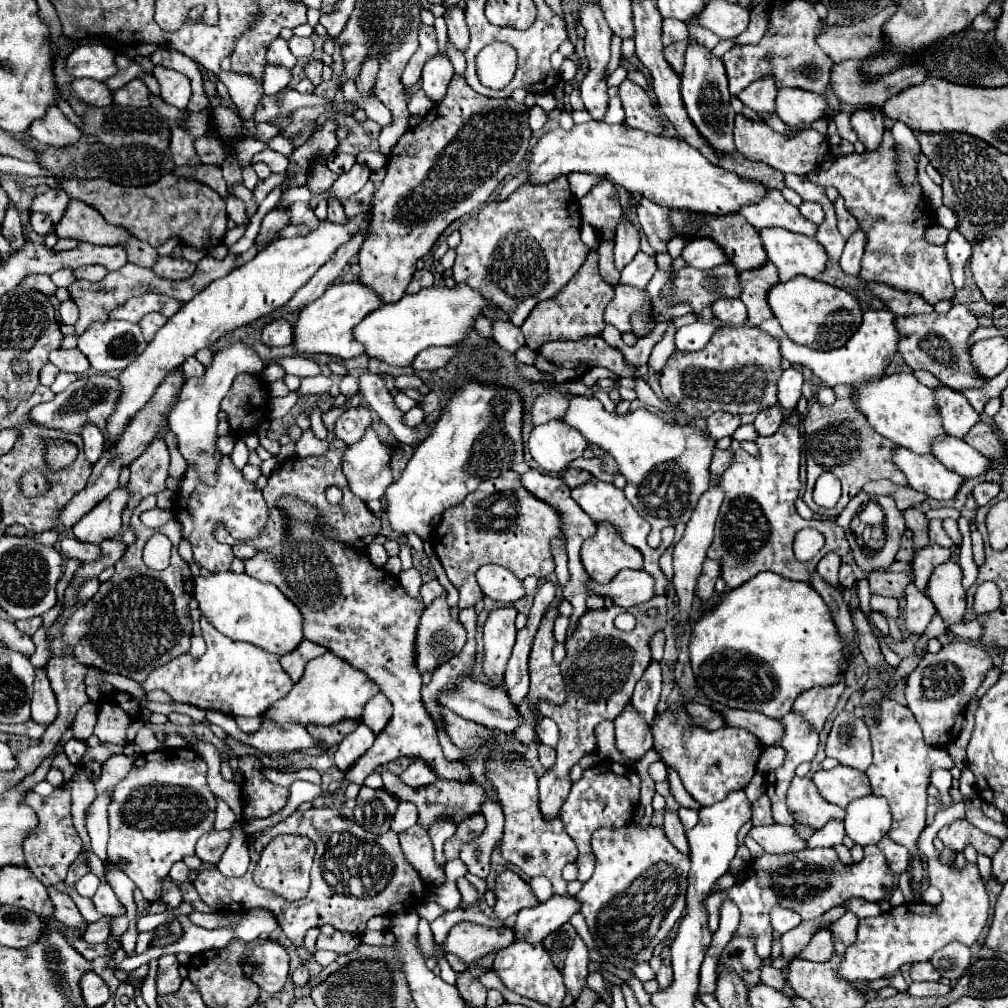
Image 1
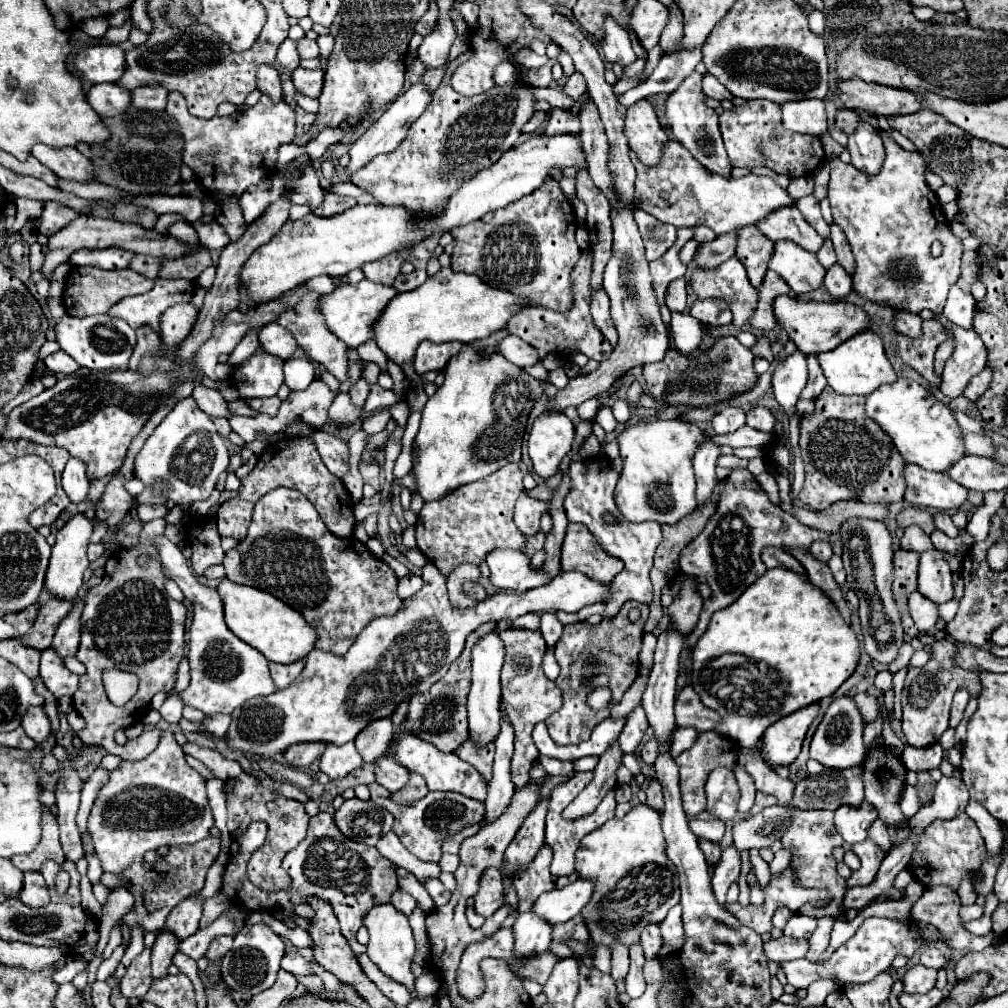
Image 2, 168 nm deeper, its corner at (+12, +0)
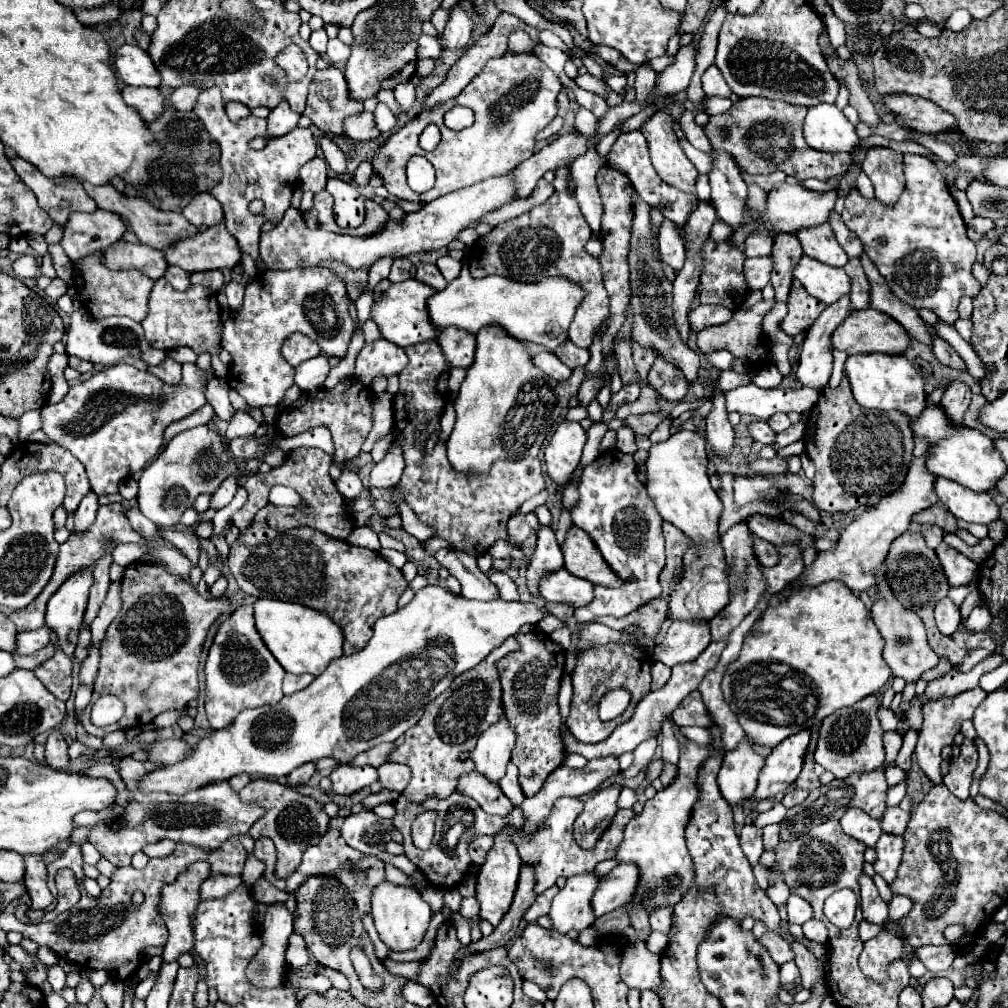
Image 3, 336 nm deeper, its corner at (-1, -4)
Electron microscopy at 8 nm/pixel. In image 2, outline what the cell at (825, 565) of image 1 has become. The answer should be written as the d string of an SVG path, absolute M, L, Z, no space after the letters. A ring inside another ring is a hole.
M814 542L810 546L810 554L816 558L816 560L822 560L822 562L828 562L832 558L832 546L826 544L826 542Z

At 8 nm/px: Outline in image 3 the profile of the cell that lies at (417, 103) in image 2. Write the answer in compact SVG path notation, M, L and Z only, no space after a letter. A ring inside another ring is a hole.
M501 12L499 18L497 18L495 24L493 24L493 30L481 34L481 36L461 54L461 58L451 66L451 70L449 70L447 78L443 80L443 84L439 84L439 86L427 96L427 100L423 102L423 110L429 110L429 108L433 108L435 104L441 104L441 102L447 102L447 100L453 100L455 96L459 96L459 92L483 70L483 64L487 64L487 60L499 58L499 56L505 54L505 50L507 50L507 36L509 36L509 32L517 29L525 30L532 38L538 38L538 31L535 28L523 24L517 16L511 16L511 14Z

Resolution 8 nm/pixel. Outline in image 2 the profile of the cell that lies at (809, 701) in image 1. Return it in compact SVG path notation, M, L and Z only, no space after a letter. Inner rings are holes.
M820 704L800 708L800 712L784 716L764 732L764 756L770 766L792 764L796 760L802 748L802 740L818 712Z

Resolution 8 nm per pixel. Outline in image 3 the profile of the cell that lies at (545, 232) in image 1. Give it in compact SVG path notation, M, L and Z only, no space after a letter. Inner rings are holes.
M569 166L556 170L555 178L551 182L555 192L547 202L495 226L487 236L479 238L471 248L469 268L471 276L475 278L499 274L519 282L535 282L543 276L557 274L579 282L585 288L587 296L577 308L575 320L569 328L569 340L575 346L589 350L597 328L609 316L609 296L601 280L599 260L585 252L585 242L591 238L591 228L579 210L575 194L571 193L567 180L569 173Z

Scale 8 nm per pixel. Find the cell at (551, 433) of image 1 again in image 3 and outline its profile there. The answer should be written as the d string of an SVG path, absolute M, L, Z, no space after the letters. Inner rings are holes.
M561 422L545 448L547 474L555 484L567 484L581 460L587 432L577 422Z

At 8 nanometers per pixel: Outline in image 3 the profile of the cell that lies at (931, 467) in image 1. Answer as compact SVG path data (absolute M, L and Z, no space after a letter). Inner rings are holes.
M937 478L935 492L939 502L951 510L951 514L965 522L991 524L999 518L999 506L989 494L977 494L961 484L955 484L947 478Z

